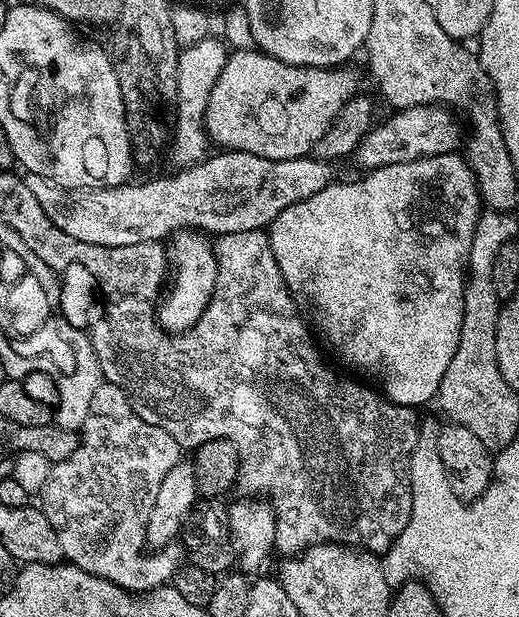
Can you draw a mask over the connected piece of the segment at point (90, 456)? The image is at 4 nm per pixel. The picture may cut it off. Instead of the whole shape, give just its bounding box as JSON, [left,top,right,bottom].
[39,383,182,593]

